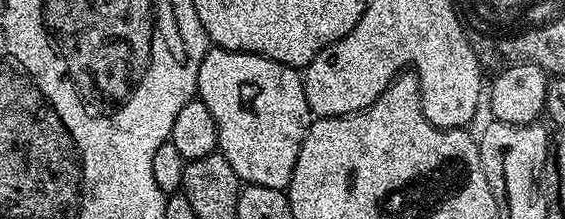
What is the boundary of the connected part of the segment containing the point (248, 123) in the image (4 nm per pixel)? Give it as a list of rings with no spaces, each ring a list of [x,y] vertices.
[[[211,48],[203,56],[203,64],[199,64],[196,97],[215,116],[217,150],[235,168],[235,176],[250,186],[285,190],[295,172],[295,160],[299,160],[299,148],[311,121],[302,75],[292,66],[258,54]]]

